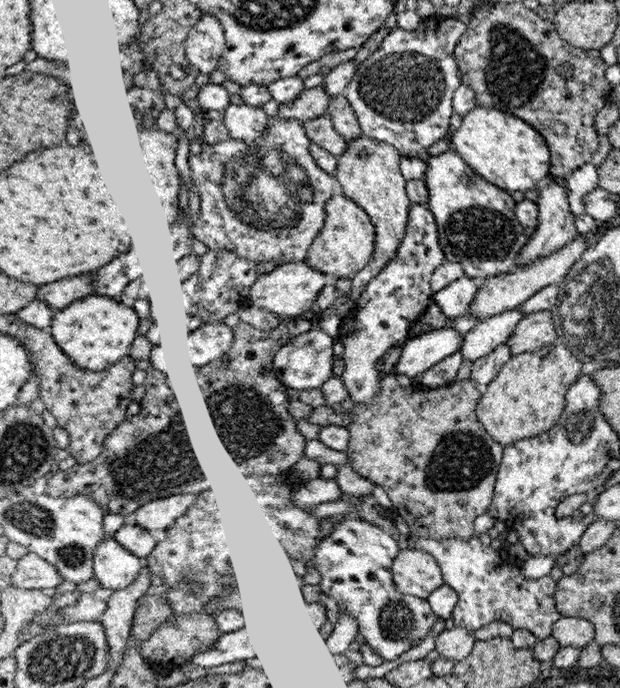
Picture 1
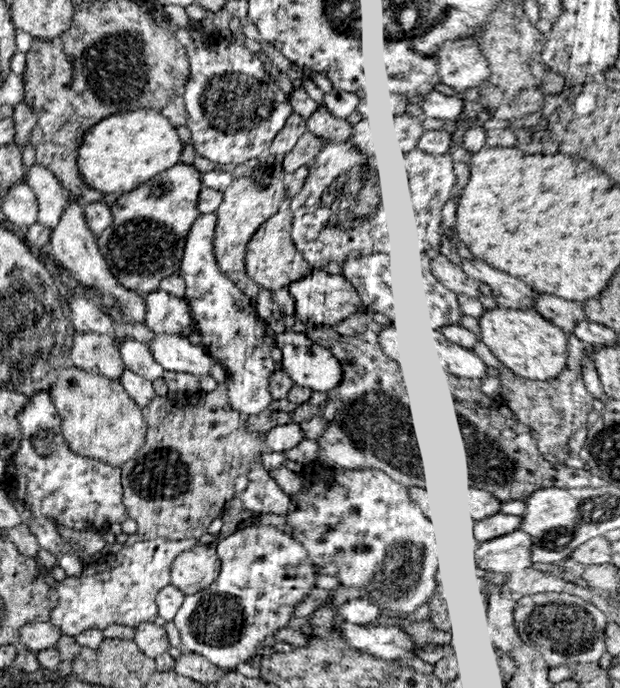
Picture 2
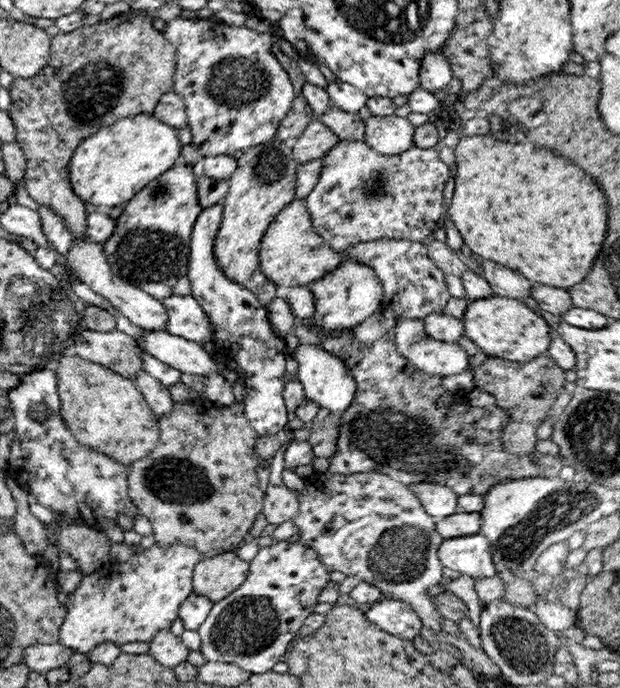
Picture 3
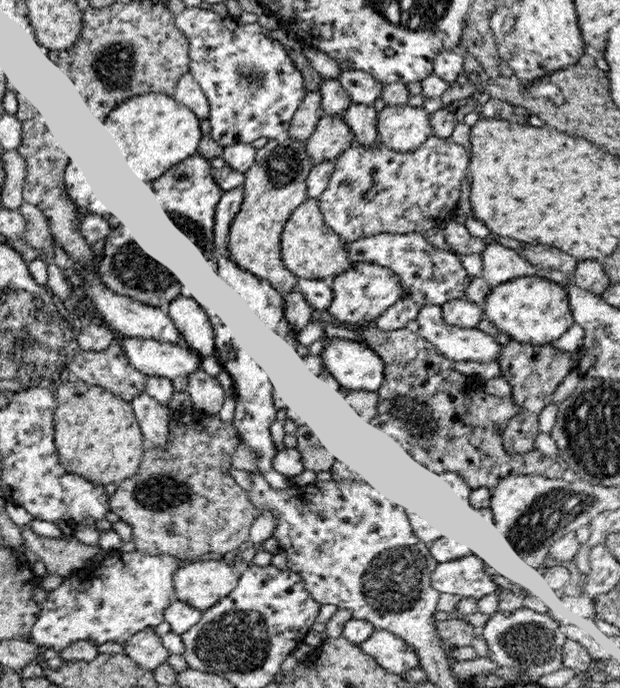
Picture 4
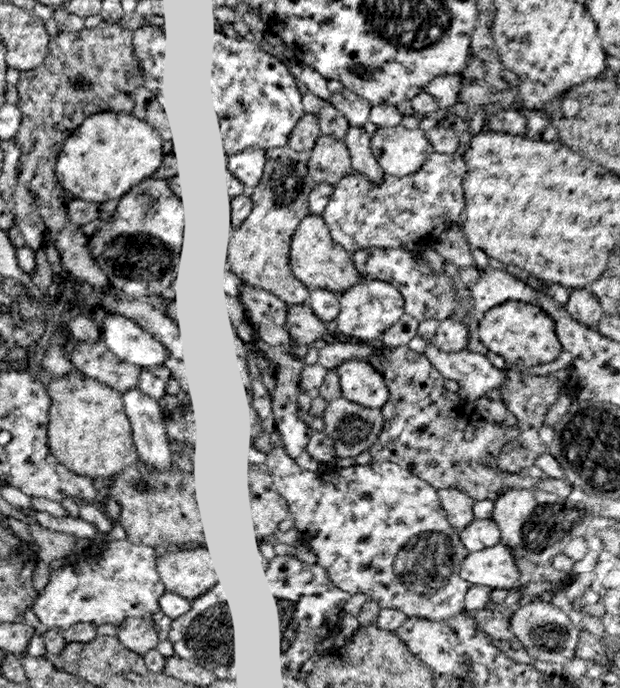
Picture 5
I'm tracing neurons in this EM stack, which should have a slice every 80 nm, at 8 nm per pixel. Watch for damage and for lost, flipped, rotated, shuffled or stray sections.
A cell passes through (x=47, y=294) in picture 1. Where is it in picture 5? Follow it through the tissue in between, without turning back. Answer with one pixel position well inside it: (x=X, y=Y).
(x=583, y=307)

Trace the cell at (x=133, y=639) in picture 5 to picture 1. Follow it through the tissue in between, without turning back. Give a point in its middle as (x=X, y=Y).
(x=456, y=645)

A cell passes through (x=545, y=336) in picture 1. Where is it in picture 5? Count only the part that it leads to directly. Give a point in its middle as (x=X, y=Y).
(x=93, y=361)

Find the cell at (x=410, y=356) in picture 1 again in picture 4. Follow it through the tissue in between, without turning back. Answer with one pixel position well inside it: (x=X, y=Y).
(x=156, y=359)

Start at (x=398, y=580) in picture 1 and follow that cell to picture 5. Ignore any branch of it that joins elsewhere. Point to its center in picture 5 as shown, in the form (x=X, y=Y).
(x=188, y=574)

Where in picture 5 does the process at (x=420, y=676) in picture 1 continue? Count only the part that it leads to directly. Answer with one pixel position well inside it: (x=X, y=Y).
(x=183, y=670)

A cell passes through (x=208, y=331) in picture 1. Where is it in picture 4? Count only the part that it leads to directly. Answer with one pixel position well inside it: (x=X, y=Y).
(x=470, y=345)

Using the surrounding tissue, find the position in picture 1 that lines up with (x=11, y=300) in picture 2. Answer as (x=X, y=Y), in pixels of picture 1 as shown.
(x=613, y=285)

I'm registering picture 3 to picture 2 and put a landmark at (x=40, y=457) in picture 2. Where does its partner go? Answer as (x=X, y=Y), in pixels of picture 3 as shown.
(x=38, y=435)

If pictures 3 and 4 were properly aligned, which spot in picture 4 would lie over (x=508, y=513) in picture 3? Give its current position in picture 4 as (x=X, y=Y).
(x=517, y=509)

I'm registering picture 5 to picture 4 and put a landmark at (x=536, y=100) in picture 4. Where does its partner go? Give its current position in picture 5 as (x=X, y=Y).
(x=548, y=112)

